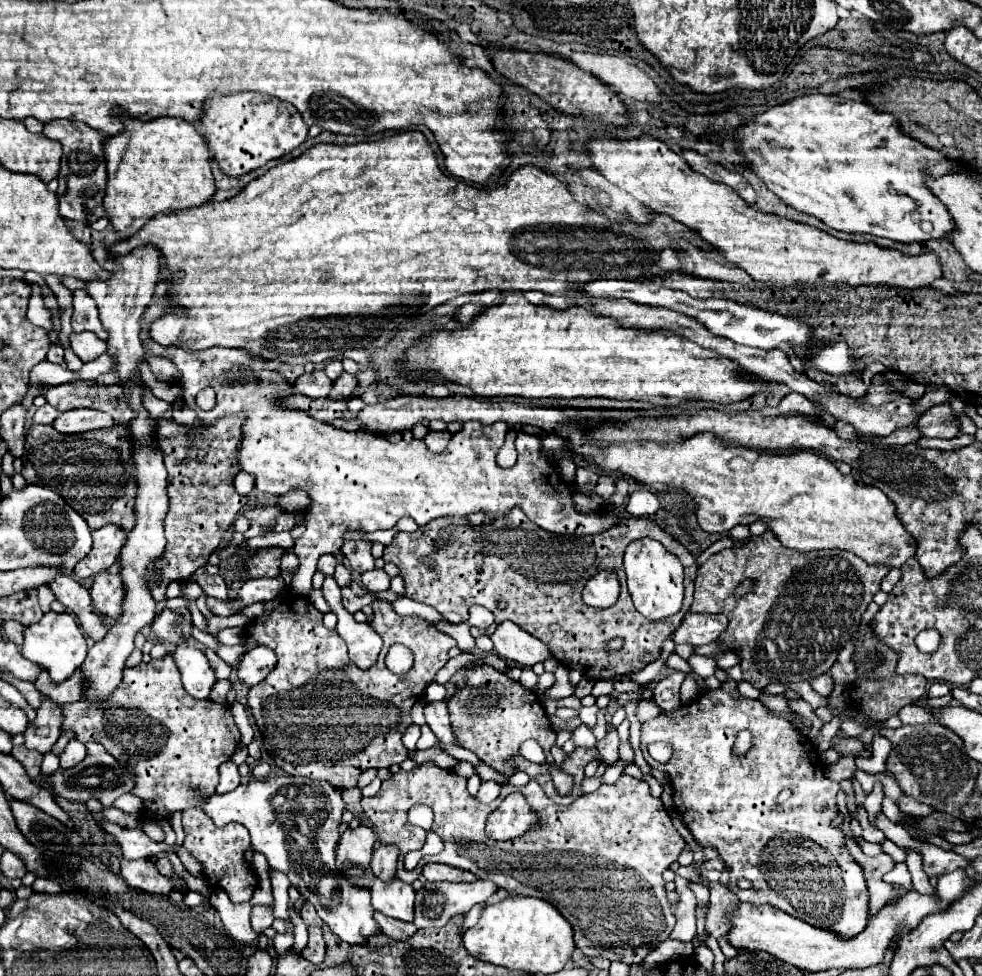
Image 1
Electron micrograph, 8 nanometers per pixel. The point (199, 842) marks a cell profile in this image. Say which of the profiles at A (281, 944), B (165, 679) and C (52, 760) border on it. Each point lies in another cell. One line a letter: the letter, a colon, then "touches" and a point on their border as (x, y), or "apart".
A: apart
B: touches (189, 807)
C: apart

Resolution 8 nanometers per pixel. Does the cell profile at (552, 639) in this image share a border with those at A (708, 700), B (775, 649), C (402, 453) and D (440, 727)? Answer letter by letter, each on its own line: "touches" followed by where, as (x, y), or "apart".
A: apart
B: touches (694, 589)
C: touches (551, 532)
D: apart

